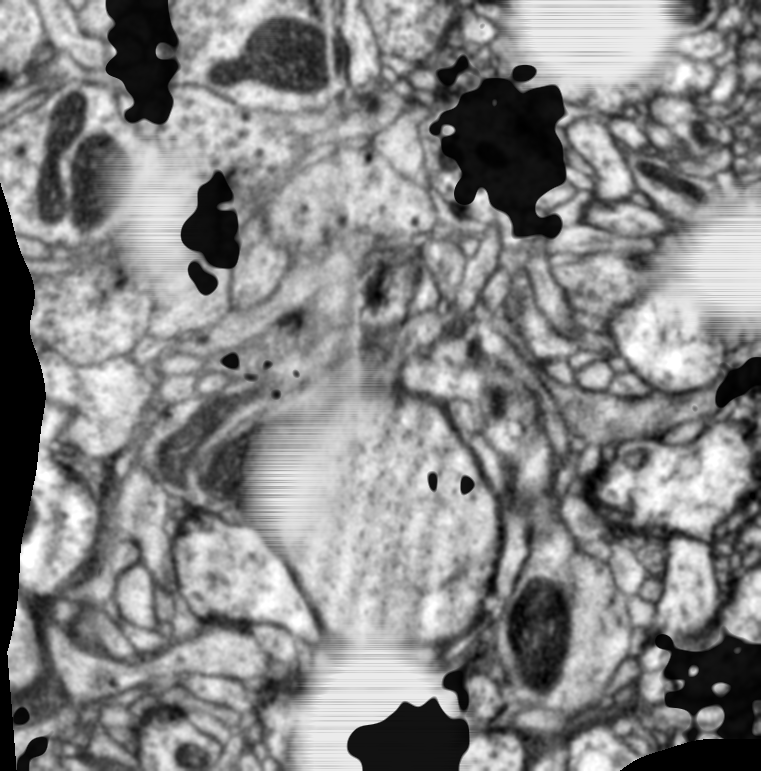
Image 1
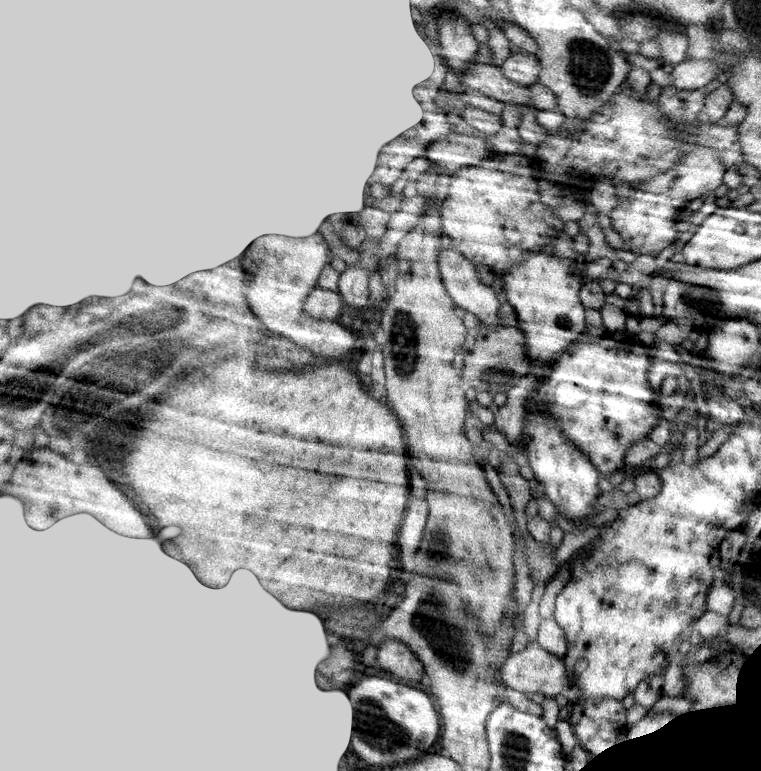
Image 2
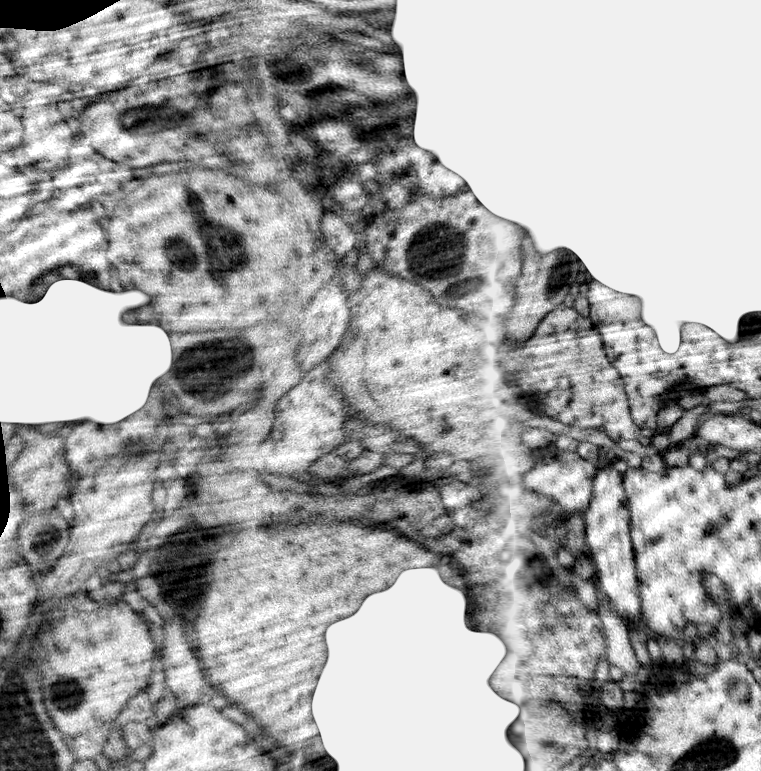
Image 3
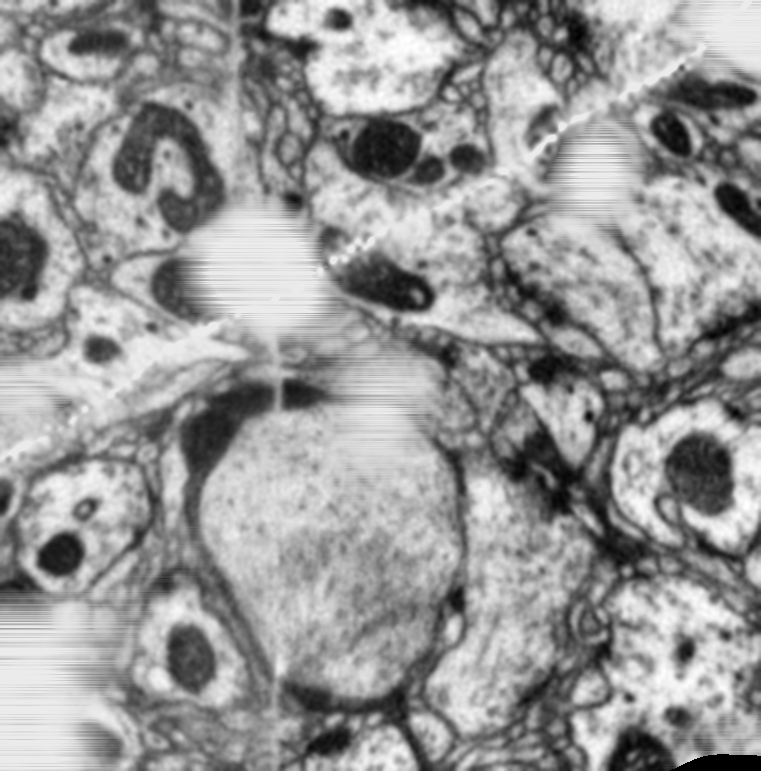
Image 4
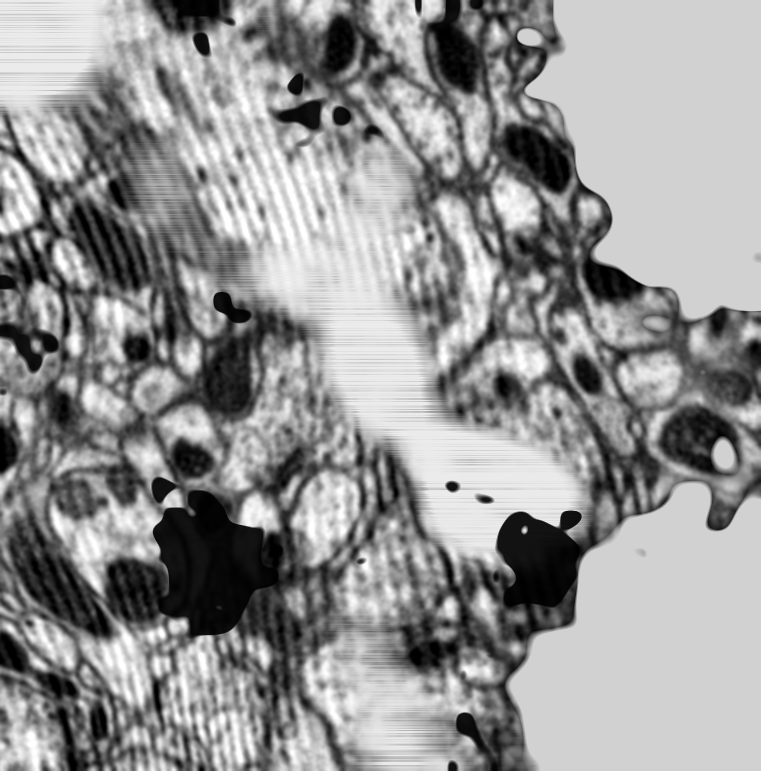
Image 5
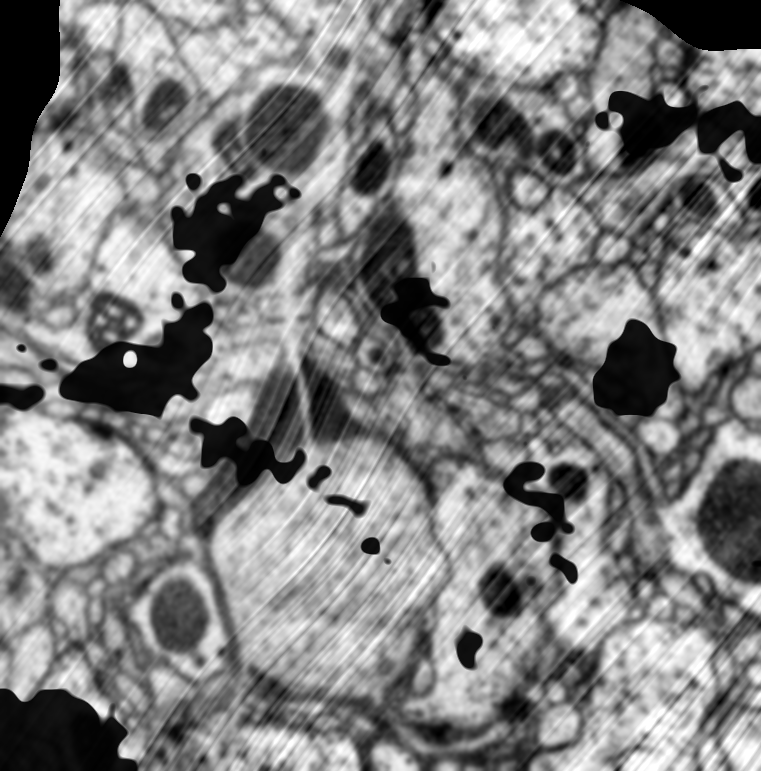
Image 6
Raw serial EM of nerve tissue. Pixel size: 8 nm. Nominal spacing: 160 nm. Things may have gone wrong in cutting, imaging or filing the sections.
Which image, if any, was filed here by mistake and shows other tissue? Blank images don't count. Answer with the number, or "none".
5

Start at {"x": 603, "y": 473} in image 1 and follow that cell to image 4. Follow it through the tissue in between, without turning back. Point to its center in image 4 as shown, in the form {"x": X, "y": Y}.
{"x": 725, "y": 475}

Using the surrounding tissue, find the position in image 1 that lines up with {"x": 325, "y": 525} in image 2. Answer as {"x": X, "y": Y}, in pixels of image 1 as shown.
{"x": 425, "y": 579}

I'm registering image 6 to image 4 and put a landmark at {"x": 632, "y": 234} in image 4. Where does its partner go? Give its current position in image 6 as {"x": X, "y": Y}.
{"x": 667, "y": 271}

